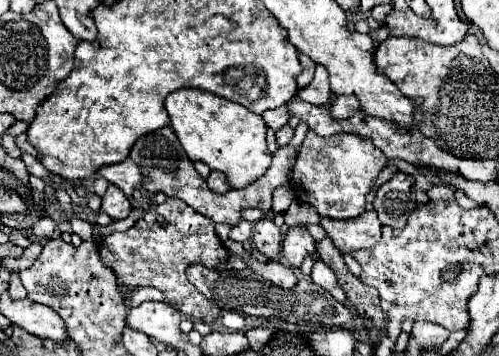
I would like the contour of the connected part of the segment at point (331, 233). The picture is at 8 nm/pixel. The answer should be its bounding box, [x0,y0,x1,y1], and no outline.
[320,211,382,253]

